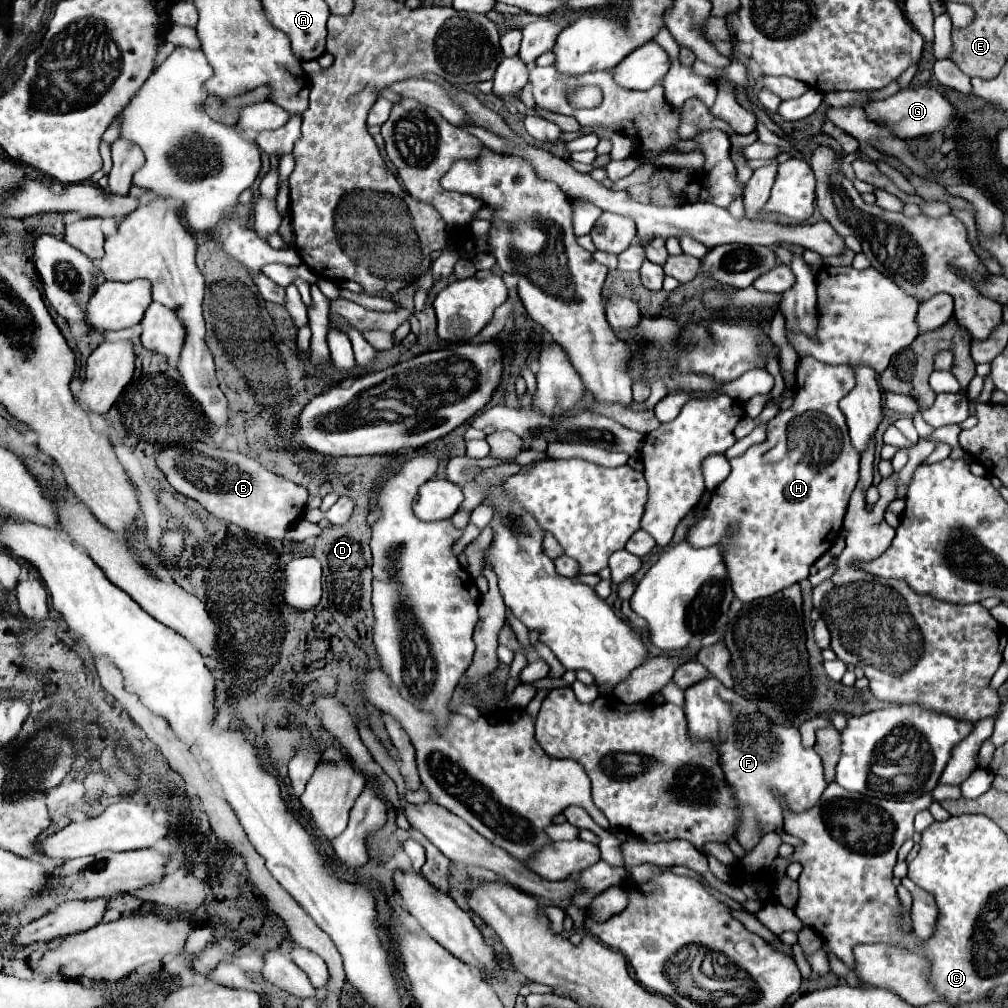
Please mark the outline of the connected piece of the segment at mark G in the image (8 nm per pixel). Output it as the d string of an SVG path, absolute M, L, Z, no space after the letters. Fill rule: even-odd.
M920 85L916 89L908 87L882 101L868 101L864 105L864 111L866 111L868 121L886 127L894 137L900 137L900 139L936 133L936 131L944 129L952 121L952 115L954 115L952 105L942 97L942 93L938 89L934 89L930 85Z

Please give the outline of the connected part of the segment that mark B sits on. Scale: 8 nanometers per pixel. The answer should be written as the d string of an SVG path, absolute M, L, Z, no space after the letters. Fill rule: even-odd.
M202 441L172 445L158 453L158 469L184 497L198 501L206 511L238 525L260 539L282 539L284 531L302 517L308 491L264 469L256 459L236 451L222 451Z

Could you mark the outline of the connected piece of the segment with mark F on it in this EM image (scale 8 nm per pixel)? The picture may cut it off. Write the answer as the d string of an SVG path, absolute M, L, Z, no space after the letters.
M706 677L690 685L684 691L684 697L690 737L708 739L720 751L720 765L726 781L736 791L738 807L742 811L742 823L736 839L746 851L752 851L762 833L774 831L782 825L782 807L770 795L770 787L786 795L786 803L792 811L808 809L808 805L814 805L820 799L828 787L822 761L814 749L802 747L796 727L784 725L784 741L772 741L766 719L762 719L762 715L754 711L744 697L734 693L734 689L724 687L716 677Z

